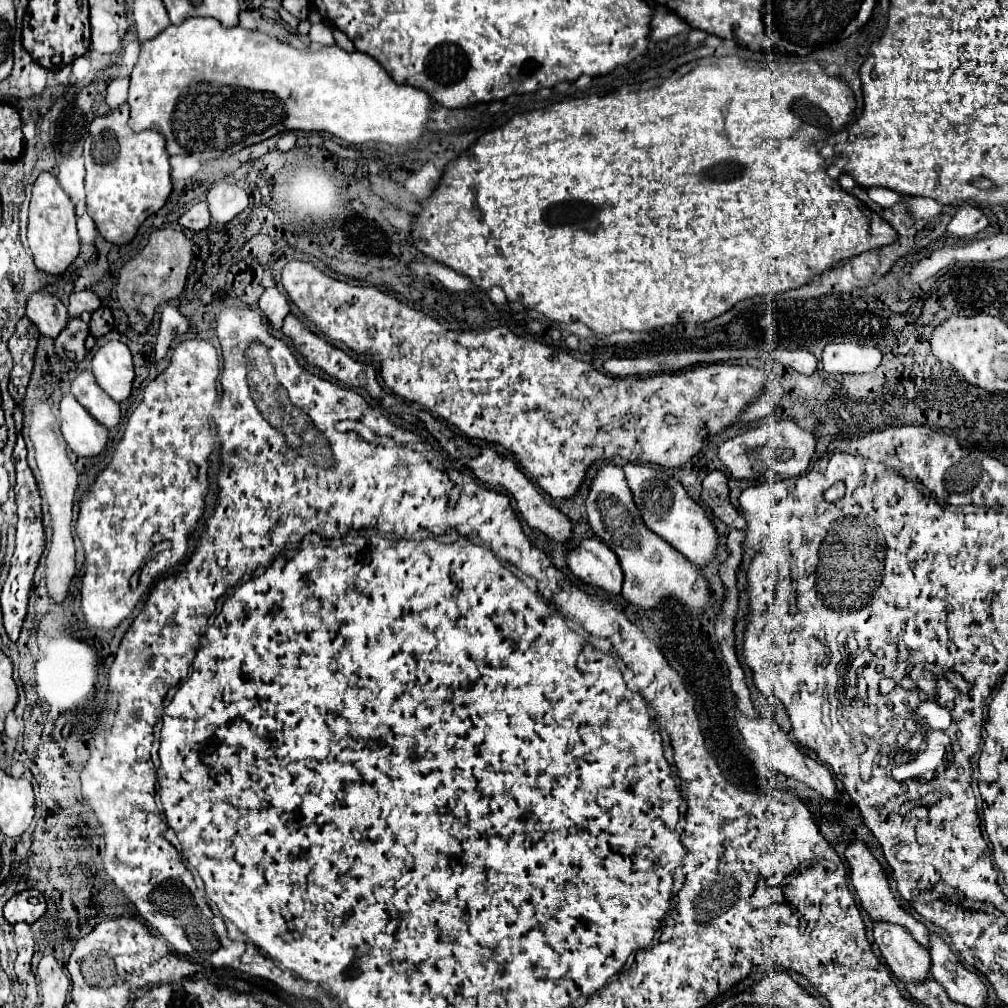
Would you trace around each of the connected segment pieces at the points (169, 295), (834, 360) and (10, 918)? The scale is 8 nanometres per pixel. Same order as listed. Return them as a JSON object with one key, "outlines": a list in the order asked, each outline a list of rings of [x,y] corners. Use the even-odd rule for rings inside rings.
{"outlines":[[[[159,228],[149,236],[147,246],[129,262],[125,262],[125,266],[121,268],[119,282],[115,288],[117,300],[125,310],[125,314],[129,316],[129,322],[135,332],[145,334],[155,316],[155,310],[161,304],[181,296],[187,280],[187,268],[193,258],[191,246],[193,246],[191,240],[183,232],[173,228]]],[[[827,344],[823,350],[823,368],[831,374],[873,372],[881,364],[881,350],[859,344]]],[[[23,890],[5,904],[3,912],[9,924],[17,924],[17,922],[33,924],[37,918],[45,914],[45,910],[47,910],[45,898],[39,890]]]]}

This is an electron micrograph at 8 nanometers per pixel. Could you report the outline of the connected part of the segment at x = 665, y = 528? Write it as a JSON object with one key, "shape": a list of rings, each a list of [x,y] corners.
{"shape":[[[625,464],[623,470],[647,528],[657,532],[663,540],[667,540],[673,548],[677,548],[683,556],[687,556],[695,566],[705,568],[707,564],[711,564],[713,558],[717,556],[719,534],[711,518],[705,514],[705,510],[687,496],[685,488],[679,482],[675,482],[669,474],[659,472],[651,466]]]}

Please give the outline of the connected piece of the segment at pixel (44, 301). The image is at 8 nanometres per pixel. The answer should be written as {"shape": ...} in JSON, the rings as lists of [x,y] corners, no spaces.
{"shape":[[[35,292],[27,300],[27,318],[39,328],[41,336],[57,338],[61,330],[65,330],[69,316],[67,308],[61,304],[57,296]]]}

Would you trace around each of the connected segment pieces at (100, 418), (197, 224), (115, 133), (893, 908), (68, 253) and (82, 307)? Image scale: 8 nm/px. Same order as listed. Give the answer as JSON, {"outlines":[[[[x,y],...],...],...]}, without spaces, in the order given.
{"outlines":[[[[91,370],[81,372],[71,382],[71,394],[77,402],[105,428],[115,428],[121,420],[121,408],[115,400],[111,400],[95,382]]],[[[199,202],[195,204],[191,210],[187,210],[181,218],[179,218],[179,224],[183,228],[189,228],[193,232],[201,232],[209,226],[209,208],[207,208],[207,202]]],[[[127,104],[107,116],[95,118],[91,122],[83,152],[87,168],[87,212],[99,234],[117,246],[129,244],[147,216],[161,210],[171,194],[169,154],[165,152],[163,136],[155,130],[133,132],[127,120]]],[[[851,842],[847,852],[845,852],[845,858],[849,862],[849,870],[851,870],[851,882],[861,898],[861,904],[865,908],[865,912],[871,916],[873,922],[887,922],[887,924],[897,924],[897,926],[903,926],[923,948],[929,948],[929,932],[927,928],[917,922],[909,912],[905,912],[901,906],[899,906],[899,900],[895,900],[891,888],[889,888],[889,880],[881,868],[881,864],[873,858],[873,854],[869,852],[869,848],[863,844],[863,842]]],[[[43,172],[31,192],[31,202],[29,202],[29,228],[27,228],[27,240],[29,248],[33,254],[33,262],[41,272],[61,276],[65,270],[75,262],[79,256],[79,236],[75,228],[75,208],[69,200],[69,196],[63,192],[59,186],[57,178],[49,172]]],[[[83,290],[83,292],[75,292],[69,296],[69,316],[71,318],[79,318],[83,312],[95,312],[101,306],[101,300],[91,292],[91,290]]]]}

